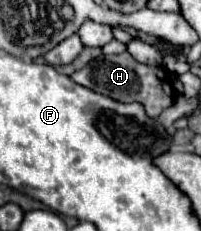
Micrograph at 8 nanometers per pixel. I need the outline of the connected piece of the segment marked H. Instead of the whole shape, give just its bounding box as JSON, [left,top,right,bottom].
[71,51,175,119]

